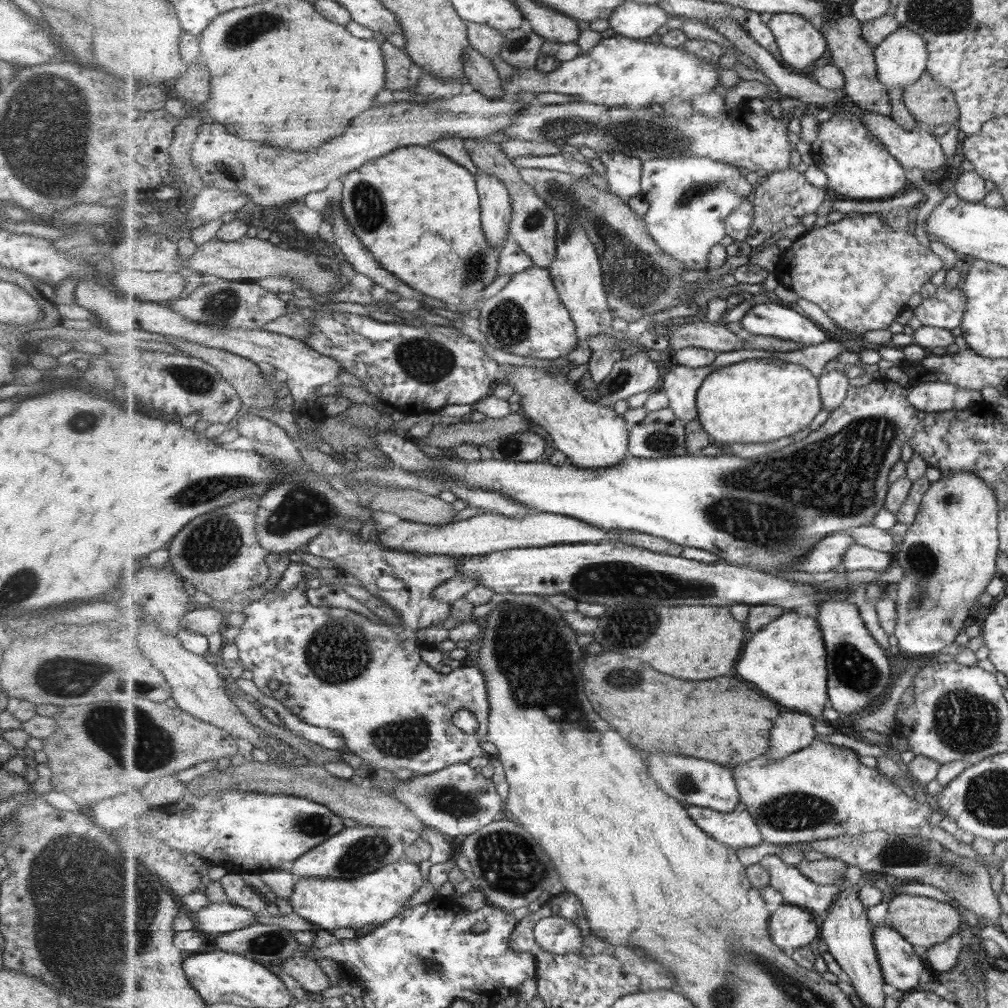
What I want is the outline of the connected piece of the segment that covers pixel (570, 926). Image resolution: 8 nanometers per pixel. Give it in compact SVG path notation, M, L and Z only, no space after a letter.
M559 916L542 919L534 932L538 946L555 955L577 953L584 946L582 930L577 924Z

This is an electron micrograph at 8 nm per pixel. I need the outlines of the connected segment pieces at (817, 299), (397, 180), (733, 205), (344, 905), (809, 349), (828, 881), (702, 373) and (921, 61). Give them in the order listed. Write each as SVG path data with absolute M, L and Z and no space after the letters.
M863 214L813 228L799 236L779 260L773 271L772 283L781 283L798 296L815 303L841 328L864 334L867 330L891 328L891 322L895 322L908 308L911 296L920 293L923 284L944 268L945 260L937 256L929 245L922 246L913 230L907 227L895 230L883 216Z
M408 146L398 148L379 158L379 160L371 160L369 163L365 163L359 170L354 170L349 174L346 174L341 179L344 185L342 192L342 209L345 216L349 218L349 222L353 224L355 232L363 244L367 244L367 248L373 253L373 256L383 265L383 268L392 272L397 278L401 278L403 282L411 284L411 288L419 290L423 295L437 298L449 306L449 309L457 311L463 316L470 317L471 312L480 312L482 305L479 304L479 300L483 298L483 292L487 286L491 286L497 278L499 278L499 256L501 256L501 248L491 246L485 232L483 232L483 221L482 221L482 208L480 205L480 193L478 192L477 180L475 175L465 167L465 165L459 164L450 157L445 156L439 151L430 150L423 146Z
M681 156L673 160L656 157L643 162L642 192L650 206L643 220L647 223L651 236L667 254L687 264L687 268L691 270L708 270L710 252L728 235L726 218L741 207L745 200L753 197L755 188L755 184L749 184L745 175L737 170L737 166L725 164L721 160L701 156Z
M403 856L385 869L359 879L300 878L289 898L292 911L299 917L325 930L363 928L367 924L389 923L395 919L415 892L423 886L419 864Z
M831 337L827 342L804 345L801 350L795 350L795 352L774 352L772 358L777 358L786 363L799 364L811 369L815 376L820 377L825 373L825 366L833 358L837 358L839 354L845 352L845 348L847 346L843 346L840 340Z
M825 857L820 860L806 860L803 858L796 868L801 870L812 882L821 885L838 885L840 880L845 880L847 864L836 858Z
M666 360L663 390L670 399L670 408L686 424L699 421L697 396L705 379L716 369L712 367L689 368Z
M901 26L876 48L879 79L887 90L893 86L909 87L927 71L930 53L926 40L915 31Z

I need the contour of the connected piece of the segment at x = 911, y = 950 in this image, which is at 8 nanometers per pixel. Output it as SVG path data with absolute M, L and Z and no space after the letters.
M887 921L874 927L874 946L887 984L903 992L919 986L925 962L915 952L915 946Z

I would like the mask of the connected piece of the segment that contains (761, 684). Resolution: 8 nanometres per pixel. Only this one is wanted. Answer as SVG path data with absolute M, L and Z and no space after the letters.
M787 610L761 632L753 634L739 660L739 674L743 680L755 684L761 692L779 702L779 706L810 714L825 722L823 710L830 701L829 660L817 617L801 616L796 611Z

